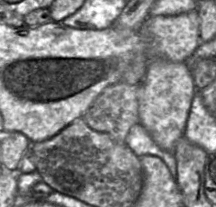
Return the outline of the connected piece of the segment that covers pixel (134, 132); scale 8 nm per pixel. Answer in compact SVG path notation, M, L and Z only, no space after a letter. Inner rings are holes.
M140 123L130 128L125 139L125 144L138 157L152 155L160 158L169 169L172 177L175 179L177 166L173 153L161 149Z

